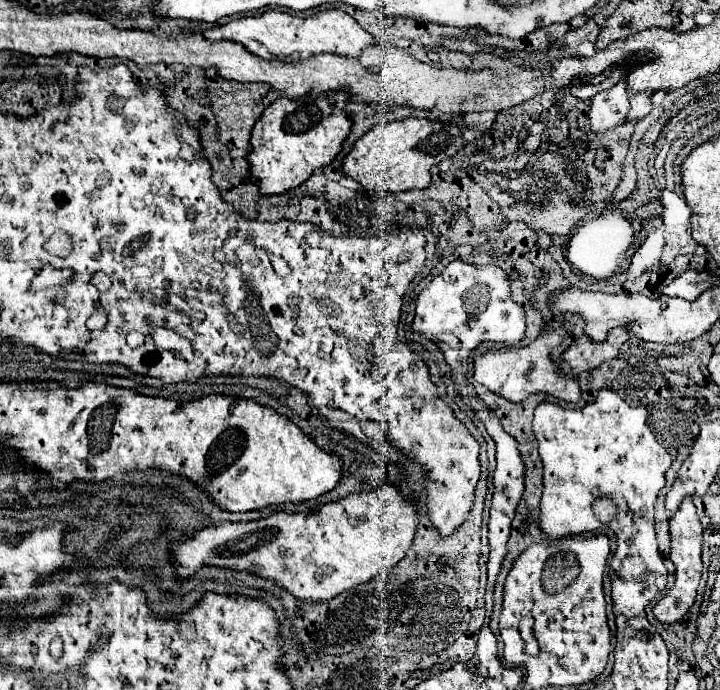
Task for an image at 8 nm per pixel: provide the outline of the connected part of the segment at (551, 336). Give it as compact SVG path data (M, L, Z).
M552 329L538 335L530 345L526 347L512 347L512 349L490 349L484 355L474 357L474 379L482 385L486 385L490 391L502 395L508 401L524 401L532 393L550 393L556 399L578 403L580 399L580 387L578 381L564 375L560 367L552 361L550 351L558 347L568 337L566 329Z

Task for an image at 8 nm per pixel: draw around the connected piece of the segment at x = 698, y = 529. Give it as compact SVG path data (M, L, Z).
M686 497L680 505L680 509L670 517L670 537L672 537L672 549L670 559L676 565L676 585L654 605L654 617L660 623L676 623L682 615L688 613L696 599L696 589L702 577L702 525L696 515L696 507L692 503L692 497Z

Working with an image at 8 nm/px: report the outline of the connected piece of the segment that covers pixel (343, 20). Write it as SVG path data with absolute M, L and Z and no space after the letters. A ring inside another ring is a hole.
M328 9L320 11L314 17L298 17L298 15L288 15L282 11L266 11L262 15L252 15L252 17L242 17L234 19L226 25L210 27L200 31L204 39L210 41L236 41L242 43L250 53L262 57L262 59L280 59L280 61L302 61L308 59L310 55L316 53L338 53L338 55L350 55L358 57L360 51L374 43L372 35L366 33L354 17L344 13L342 9Z

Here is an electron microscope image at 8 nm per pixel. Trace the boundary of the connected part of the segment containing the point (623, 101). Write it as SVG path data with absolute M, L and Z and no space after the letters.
M620 81L620 85L614 85L612 89L598 93L592 97L590 103L590 127L592 131L606 131L628 117L628 91L626 91L626 81Z

